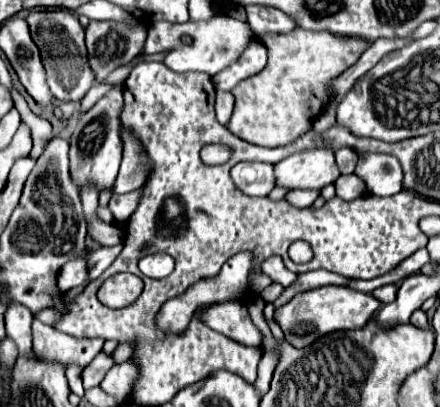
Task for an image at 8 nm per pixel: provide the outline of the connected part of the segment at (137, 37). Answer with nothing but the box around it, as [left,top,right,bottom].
[85,21,147,81]

